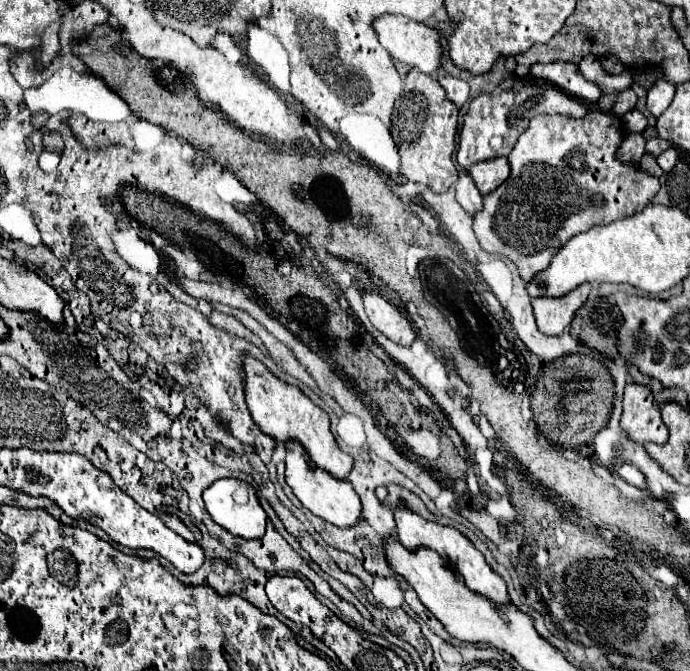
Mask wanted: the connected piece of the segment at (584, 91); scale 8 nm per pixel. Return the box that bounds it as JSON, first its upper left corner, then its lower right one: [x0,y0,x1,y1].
[531,61,603,105]

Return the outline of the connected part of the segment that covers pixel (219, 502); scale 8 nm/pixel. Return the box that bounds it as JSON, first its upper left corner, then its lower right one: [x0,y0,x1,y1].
[203,479,267,539]

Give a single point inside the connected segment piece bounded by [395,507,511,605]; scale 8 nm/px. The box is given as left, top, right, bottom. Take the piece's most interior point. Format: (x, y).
(414, 532)

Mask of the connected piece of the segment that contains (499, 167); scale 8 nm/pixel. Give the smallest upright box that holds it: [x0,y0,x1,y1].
[469,157,509,195]

